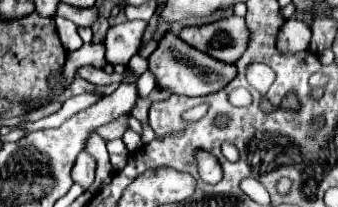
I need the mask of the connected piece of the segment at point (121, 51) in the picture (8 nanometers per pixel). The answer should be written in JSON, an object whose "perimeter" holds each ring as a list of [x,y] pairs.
{"perimeter":[[[126,21],[120,25],[112,25],[104,39],[106,61],[110,65],[116,65],[116,63],[126,65],[130,57],[136,55],[146,25],[148,25],[146,21]]]}

